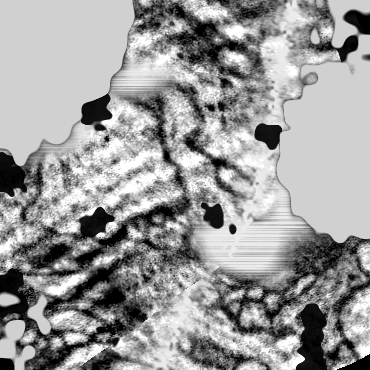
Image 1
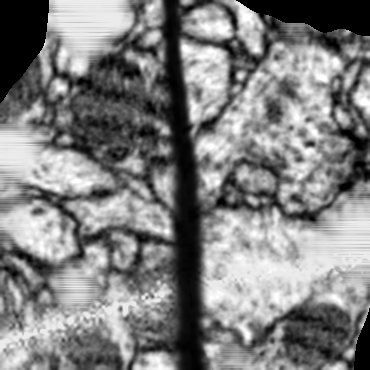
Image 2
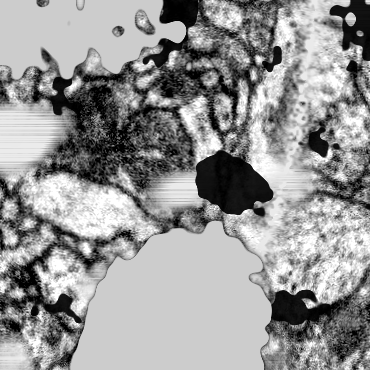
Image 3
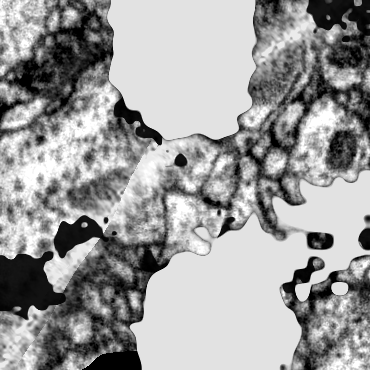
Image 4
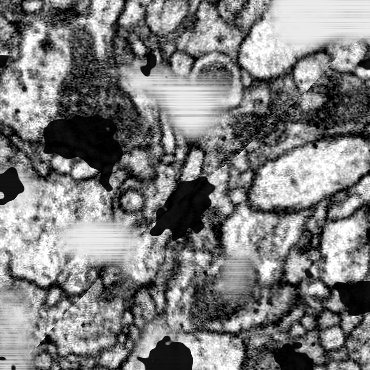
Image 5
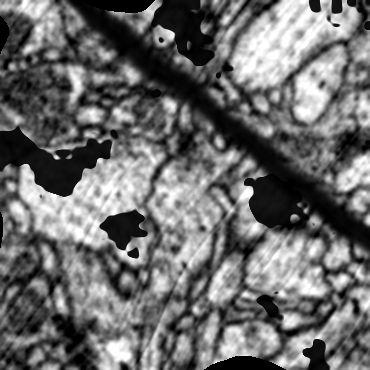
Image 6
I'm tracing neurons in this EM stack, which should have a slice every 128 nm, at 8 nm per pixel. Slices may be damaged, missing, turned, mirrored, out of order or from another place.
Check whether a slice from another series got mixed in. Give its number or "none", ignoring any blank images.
4

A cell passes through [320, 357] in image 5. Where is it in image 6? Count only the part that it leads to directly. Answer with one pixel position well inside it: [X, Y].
[291, 320]

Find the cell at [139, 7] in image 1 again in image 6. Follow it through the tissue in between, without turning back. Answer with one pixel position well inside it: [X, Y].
[242, 345]

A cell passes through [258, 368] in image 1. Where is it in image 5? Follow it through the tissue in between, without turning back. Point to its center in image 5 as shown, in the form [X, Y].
[165, 15]

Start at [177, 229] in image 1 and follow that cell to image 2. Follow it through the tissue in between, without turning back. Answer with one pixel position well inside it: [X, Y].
[253, 179]

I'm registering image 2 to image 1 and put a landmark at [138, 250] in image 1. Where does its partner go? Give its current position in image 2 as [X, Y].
[284, 178]

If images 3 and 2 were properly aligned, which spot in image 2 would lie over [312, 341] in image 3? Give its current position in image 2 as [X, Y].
[272, 351]

